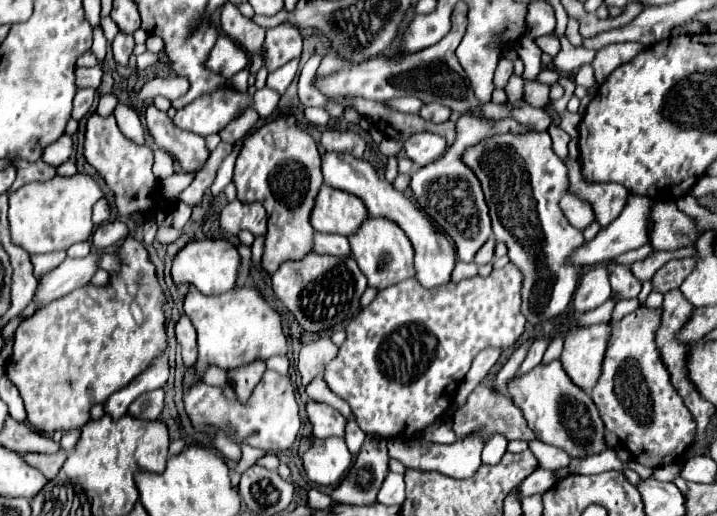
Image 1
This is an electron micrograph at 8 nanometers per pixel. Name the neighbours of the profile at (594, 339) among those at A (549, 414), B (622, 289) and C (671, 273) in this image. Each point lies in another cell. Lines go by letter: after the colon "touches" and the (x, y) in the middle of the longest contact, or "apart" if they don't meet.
A: touches (571, 379)
B: apart
C: apart

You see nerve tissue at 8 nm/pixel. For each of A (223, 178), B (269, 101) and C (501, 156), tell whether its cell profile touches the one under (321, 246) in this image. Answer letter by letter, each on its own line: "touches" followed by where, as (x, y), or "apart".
A: apart
B: apart
C: apart

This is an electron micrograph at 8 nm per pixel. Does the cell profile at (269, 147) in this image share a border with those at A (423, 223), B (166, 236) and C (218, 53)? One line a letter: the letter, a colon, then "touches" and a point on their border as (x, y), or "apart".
A: touches (321, 167)
B: apart
C: apart

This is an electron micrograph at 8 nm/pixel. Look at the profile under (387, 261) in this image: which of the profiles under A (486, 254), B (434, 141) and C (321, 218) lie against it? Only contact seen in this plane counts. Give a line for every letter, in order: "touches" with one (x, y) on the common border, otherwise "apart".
A: apart
B: apart
C: touches (358, 227)

